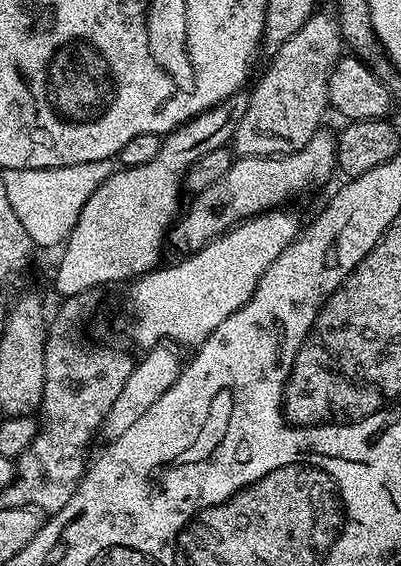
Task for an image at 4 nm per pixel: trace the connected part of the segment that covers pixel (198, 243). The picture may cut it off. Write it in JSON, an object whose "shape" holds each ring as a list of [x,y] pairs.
{"shape":[[[325,129],[316,131],[311,137],[311,141],[307,141],[307,145],[303,145],[303,149],[292,151],[289,155],[250,155],[234,158],[231,169],[227,169],[227,173],[223,173],[223,177],[219,177],[219,181],[207,185],[207,189],[196,192],[190,198],[193,199],[190,203],[188,200],[179,222],[167,236],[171,247],[173,243],[174,249],[181,251],[177,253],[197,251],[211,240],[218,239],[224,231],[243,222],[244,219],[253,219],[256,215],[264,215],[267,211],[284,208],[288,204],[285,203],[288,199],[303,194],[308,187],[317,187],[320,183],[327,182],[332,175],[335,175],[337,166],[337,141],[332,134],[329,136],[327,131]]]}

